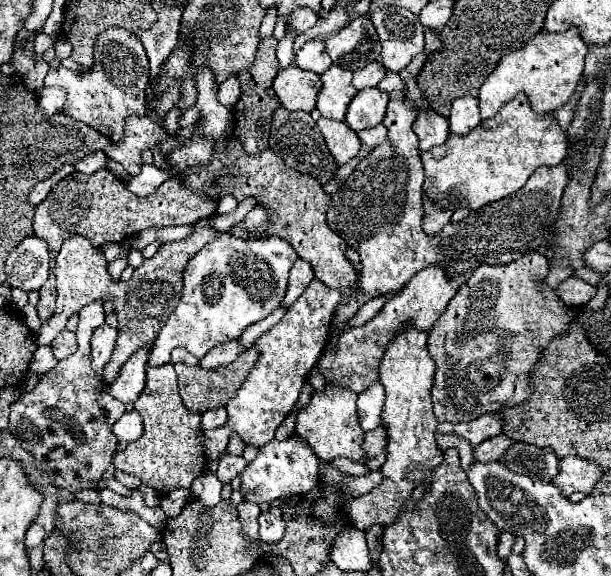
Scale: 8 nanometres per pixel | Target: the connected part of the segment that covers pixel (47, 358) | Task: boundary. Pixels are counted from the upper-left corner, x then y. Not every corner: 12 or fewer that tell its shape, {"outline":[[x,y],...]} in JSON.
{"outline":[[50,345],[38,347],[30,369],[42,375],[54,369]]}

